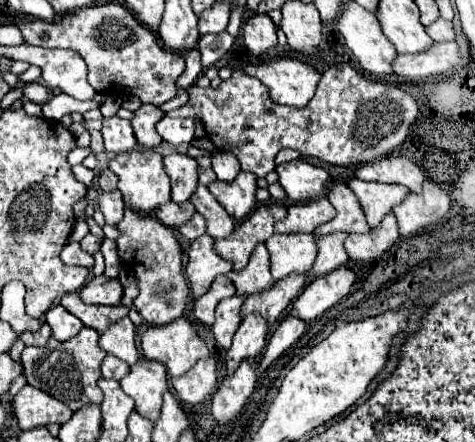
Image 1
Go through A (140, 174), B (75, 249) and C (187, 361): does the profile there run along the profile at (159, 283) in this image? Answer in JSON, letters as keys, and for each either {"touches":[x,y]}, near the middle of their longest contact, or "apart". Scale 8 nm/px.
{"A":{"touches":[138,211]},"B":"apart","C":{"touches":[164,324]}}

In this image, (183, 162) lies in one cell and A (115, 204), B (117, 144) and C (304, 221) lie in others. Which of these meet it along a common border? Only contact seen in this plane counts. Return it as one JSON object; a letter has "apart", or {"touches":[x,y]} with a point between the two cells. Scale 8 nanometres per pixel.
{"A":"apart","B":"apart","C":"apart"}

